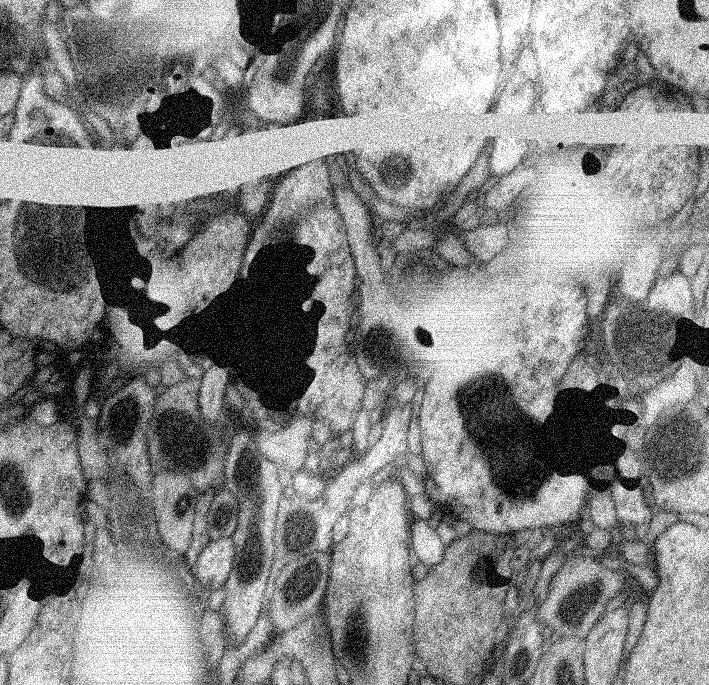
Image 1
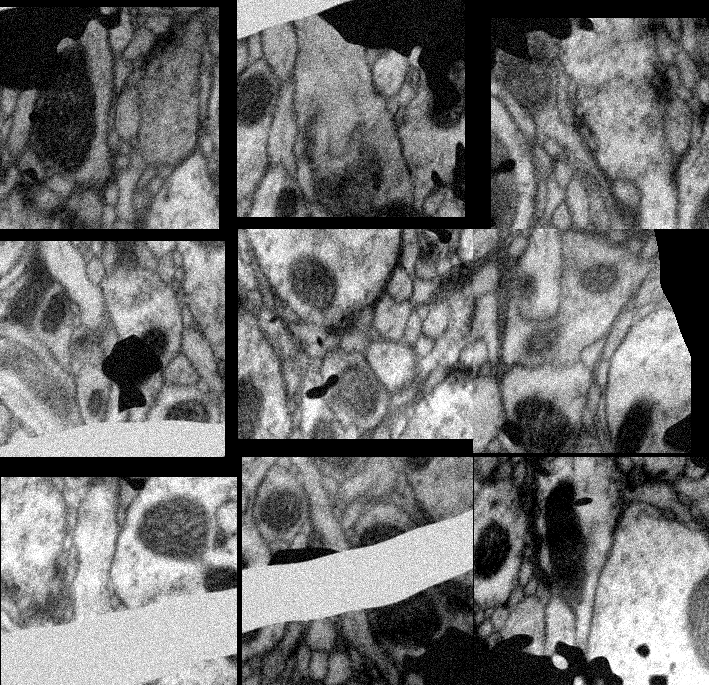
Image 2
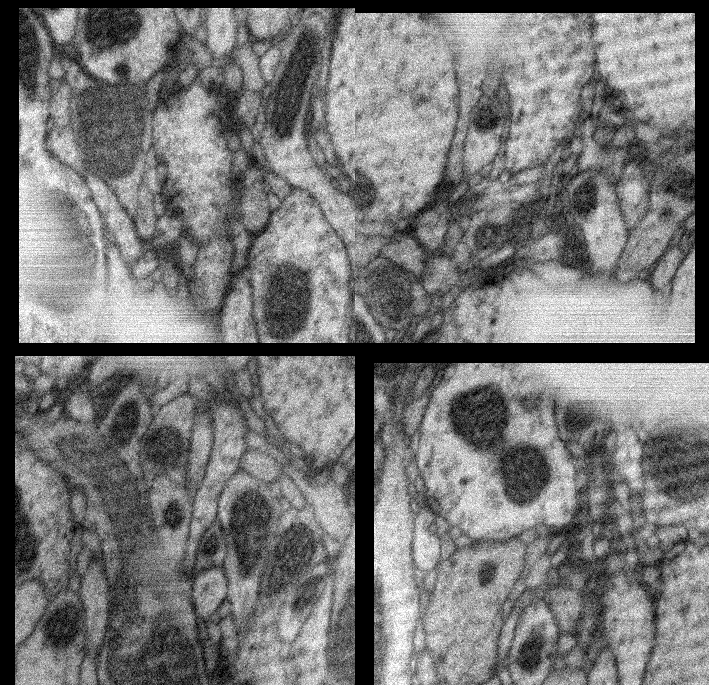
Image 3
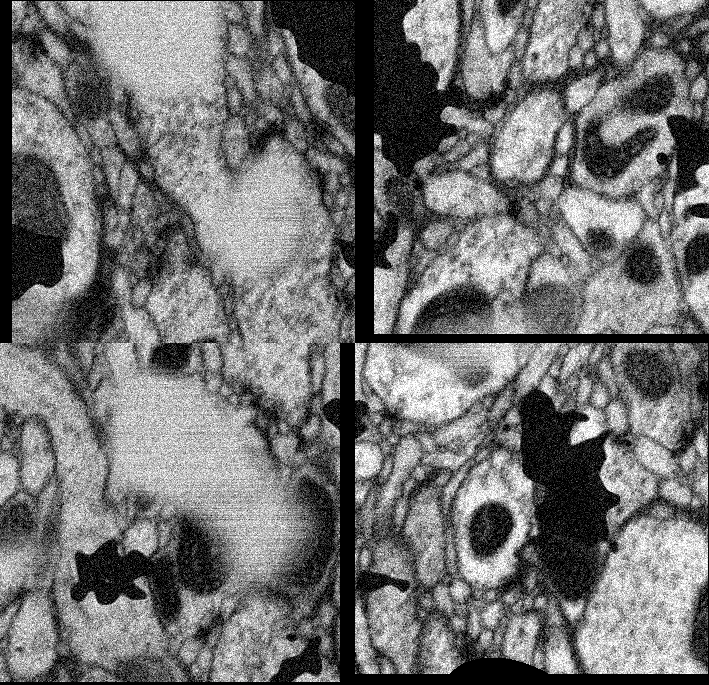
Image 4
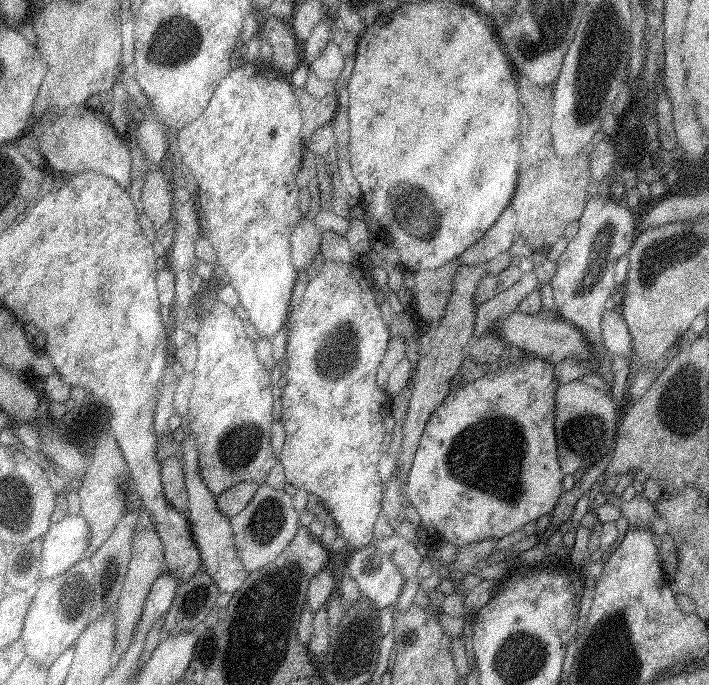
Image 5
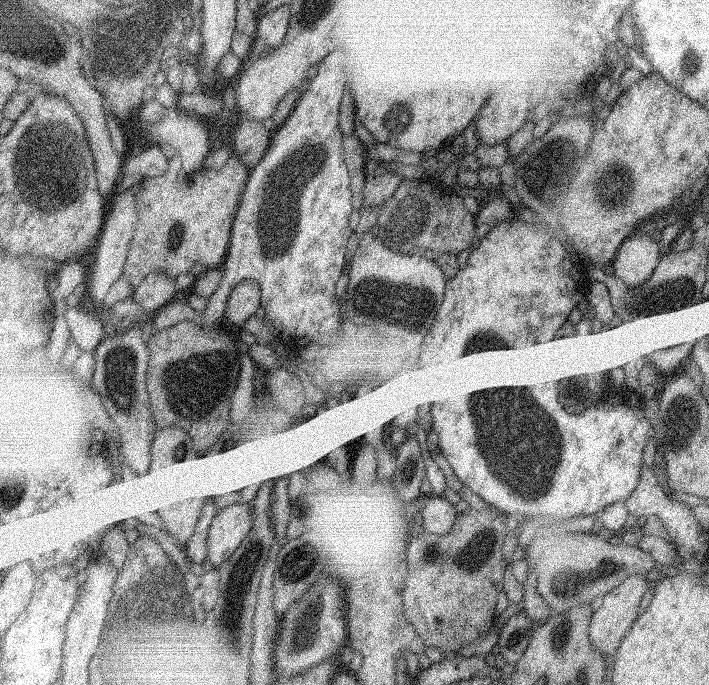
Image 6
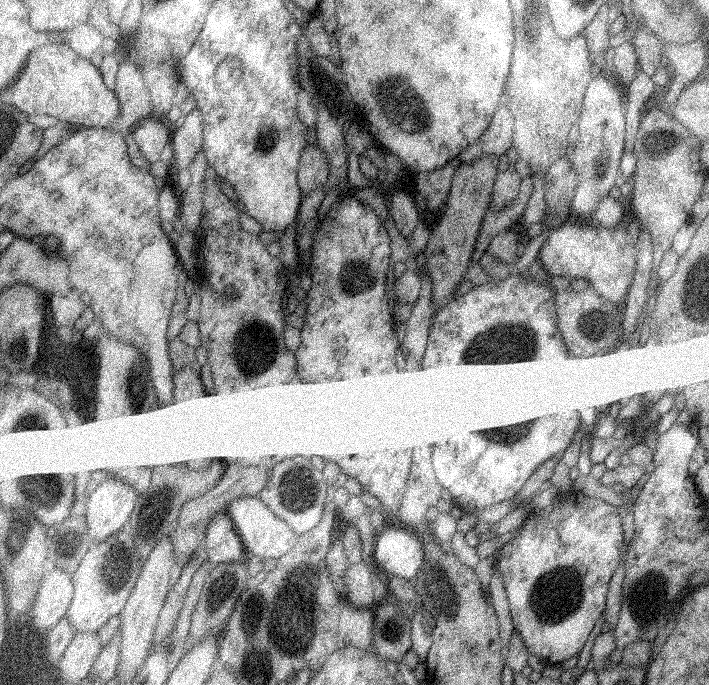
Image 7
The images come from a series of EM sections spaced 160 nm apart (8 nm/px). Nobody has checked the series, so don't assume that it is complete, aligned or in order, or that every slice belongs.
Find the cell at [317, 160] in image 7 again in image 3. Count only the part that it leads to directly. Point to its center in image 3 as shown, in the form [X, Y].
[255, 211]

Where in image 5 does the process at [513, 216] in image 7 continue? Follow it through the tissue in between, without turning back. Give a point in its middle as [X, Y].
[497, 307]

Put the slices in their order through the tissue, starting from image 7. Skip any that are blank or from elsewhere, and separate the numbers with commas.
7, 5, 4, 2, 3, 1, 6

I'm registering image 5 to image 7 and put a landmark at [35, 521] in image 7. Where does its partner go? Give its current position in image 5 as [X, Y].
[9, 536]

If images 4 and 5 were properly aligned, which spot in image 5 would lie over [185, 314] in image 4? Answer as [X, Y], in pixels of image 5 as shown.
[224, 405]

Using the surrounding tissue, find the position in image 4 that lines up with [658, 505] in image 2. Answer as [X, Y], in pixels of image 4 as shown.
[653, 504]

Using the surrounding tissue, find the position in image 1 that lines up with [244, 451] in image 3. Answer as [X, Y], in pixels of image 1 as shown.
[255, 433]

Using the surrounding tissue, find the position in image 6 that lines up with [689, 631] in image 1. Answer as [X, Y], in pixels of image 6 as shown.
[696, 617]

